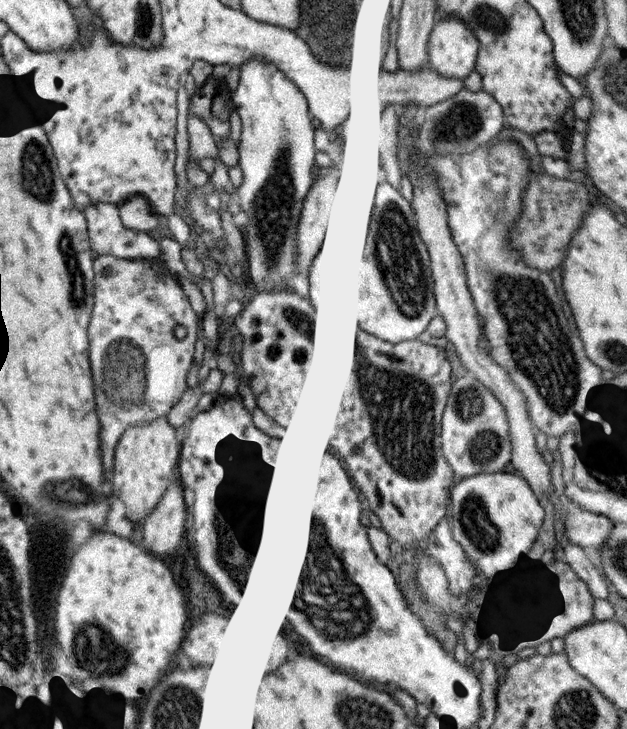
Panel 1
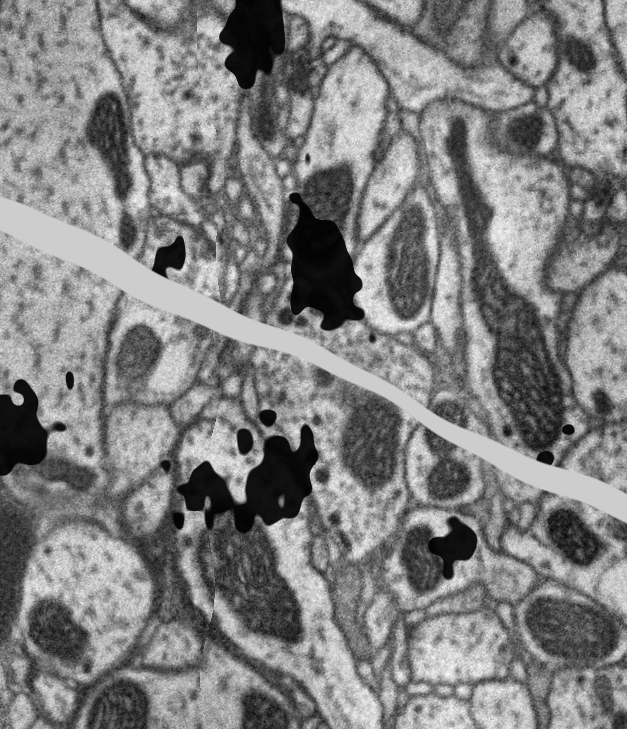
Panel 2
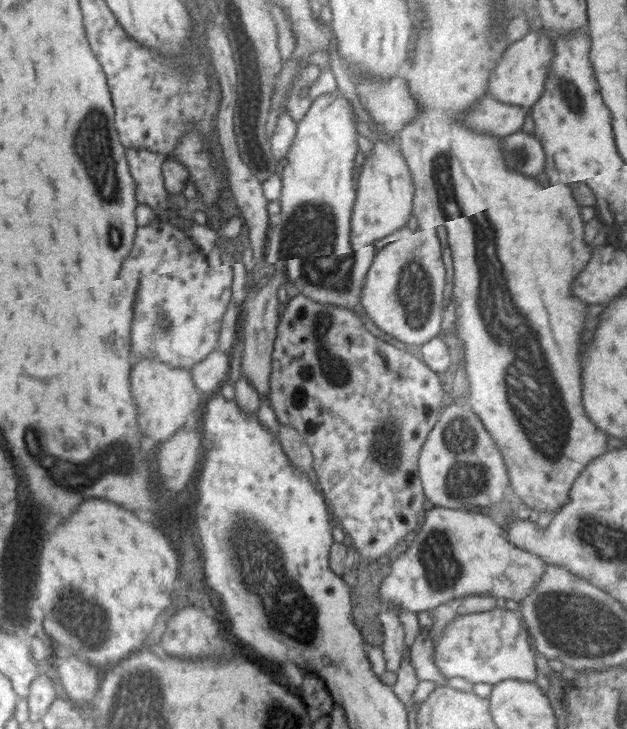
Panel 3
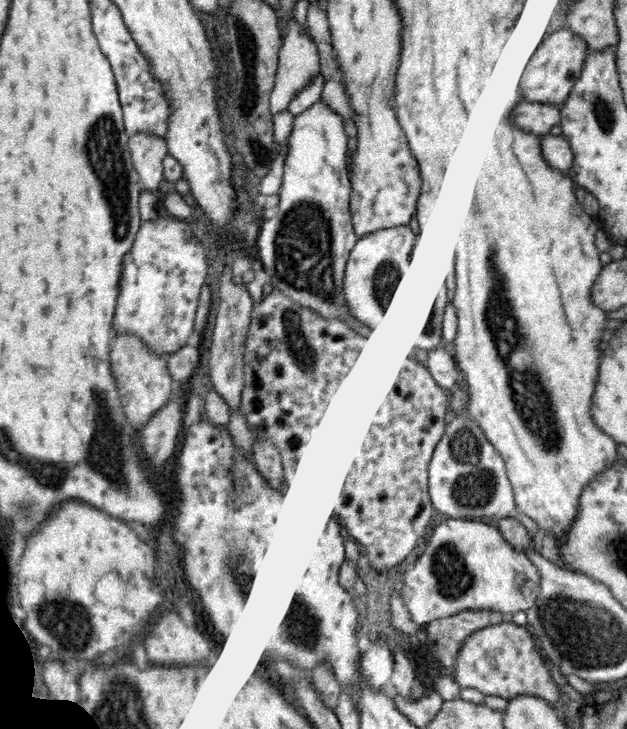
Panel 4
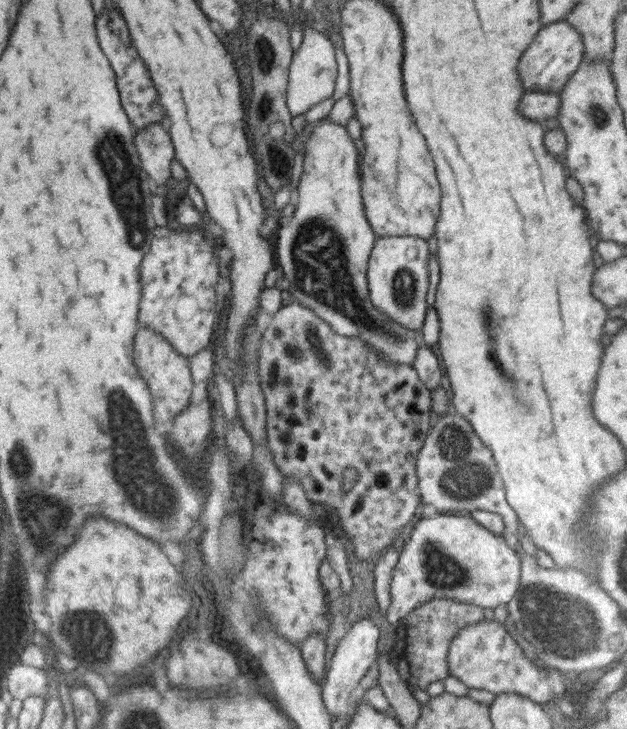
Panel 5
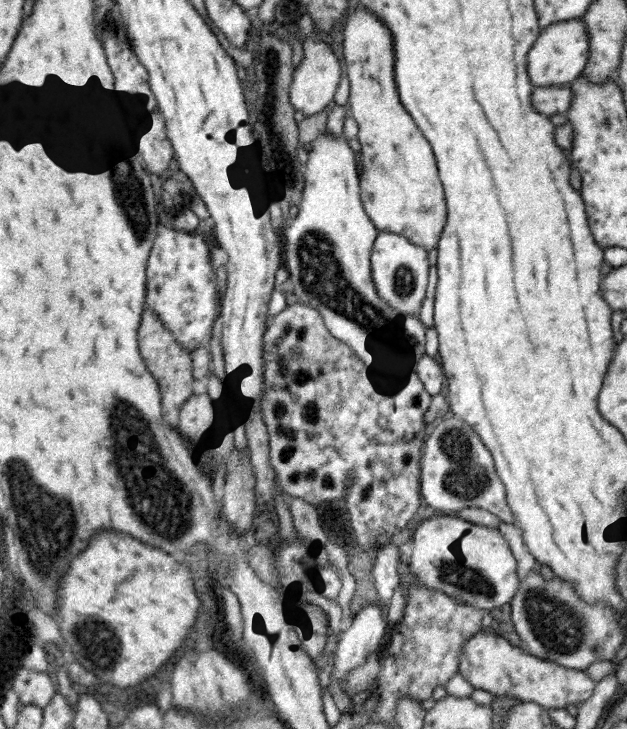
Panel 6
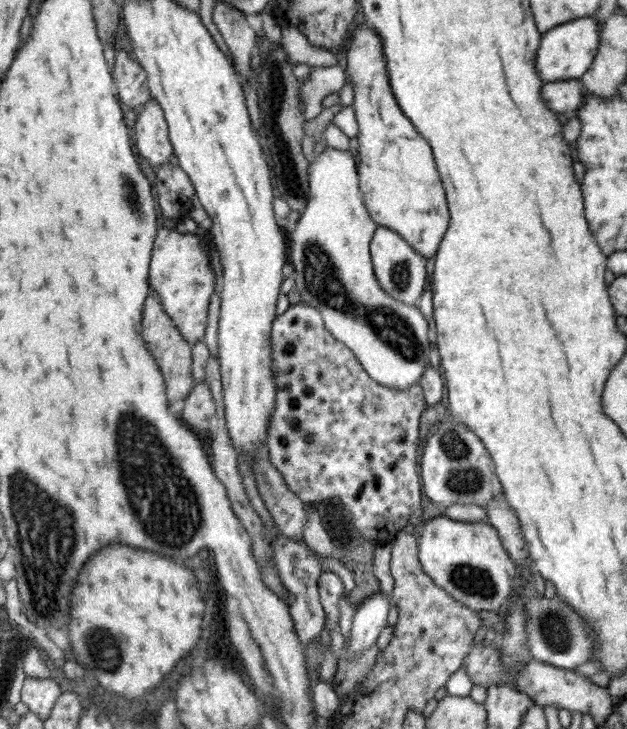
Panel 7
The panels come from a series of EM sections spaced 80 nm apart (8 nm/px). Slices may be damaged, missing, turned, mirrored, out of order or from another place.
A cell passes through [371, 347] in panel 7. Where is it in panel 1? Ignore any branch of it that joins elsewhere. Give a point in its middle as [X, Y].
[277, 151]

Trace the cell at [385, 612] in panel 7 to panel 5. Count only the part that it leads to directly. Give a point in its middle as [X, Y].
[360, 648]

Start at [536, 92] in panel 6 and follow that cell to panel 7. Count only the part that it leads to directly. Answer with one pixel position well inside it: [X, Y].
[563, 97]

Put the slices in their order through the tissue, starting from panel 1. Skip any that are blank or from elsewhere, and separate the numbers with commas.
1, 2, 3, 4, 5, 6, 7

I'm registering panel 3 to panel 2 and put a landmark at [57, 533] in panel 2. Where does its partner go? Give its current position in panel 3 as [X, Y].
[74, 505]

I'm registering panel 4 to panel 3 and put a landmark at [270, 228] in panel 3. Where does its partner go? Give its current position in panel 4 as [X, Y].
[267, 219]

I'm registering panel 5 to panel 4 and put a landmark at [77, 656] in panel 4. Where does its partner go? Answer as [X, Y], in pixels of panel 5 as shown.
[90, 662]

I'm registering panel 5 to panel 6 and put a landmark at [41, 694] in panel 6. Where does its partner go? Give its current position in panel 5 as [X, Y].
[41, 694]

